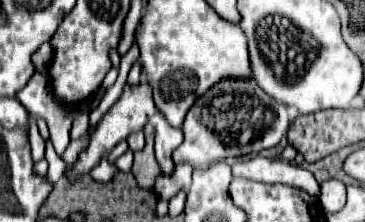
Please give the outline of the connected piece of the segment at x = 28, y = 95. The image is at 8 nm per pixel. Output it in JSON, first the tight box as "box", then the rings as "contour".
{"box":[16,70,72,156],"contour":[[[36,70],[30,82],[16,94],[16,98],[32,116],[44,118],[48,122],[52,146],[56,154],[62,156],[70,144],[72,112],[52,100],[52,88],[46,75],[48,73],[44,70]]]}

